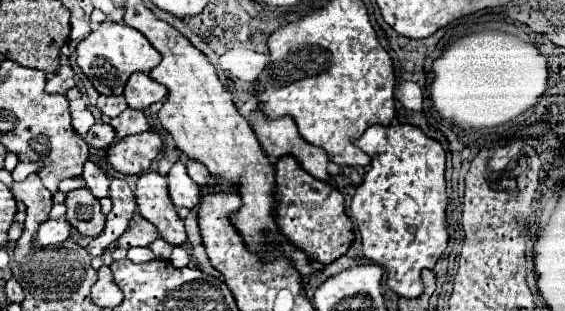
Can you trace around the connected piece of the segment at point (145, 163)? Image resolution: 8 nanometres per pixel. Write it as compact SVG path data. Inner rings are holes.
M148 130L126 136L108 150L108 162L122 174L140 174L150 168L152 160L162 150L162 138Z

